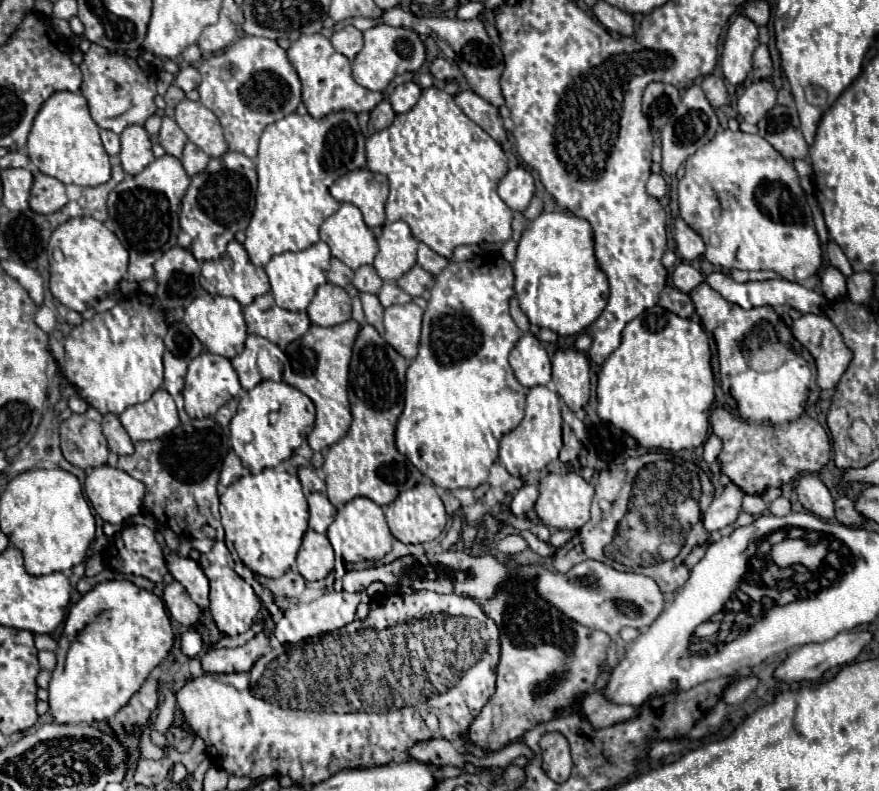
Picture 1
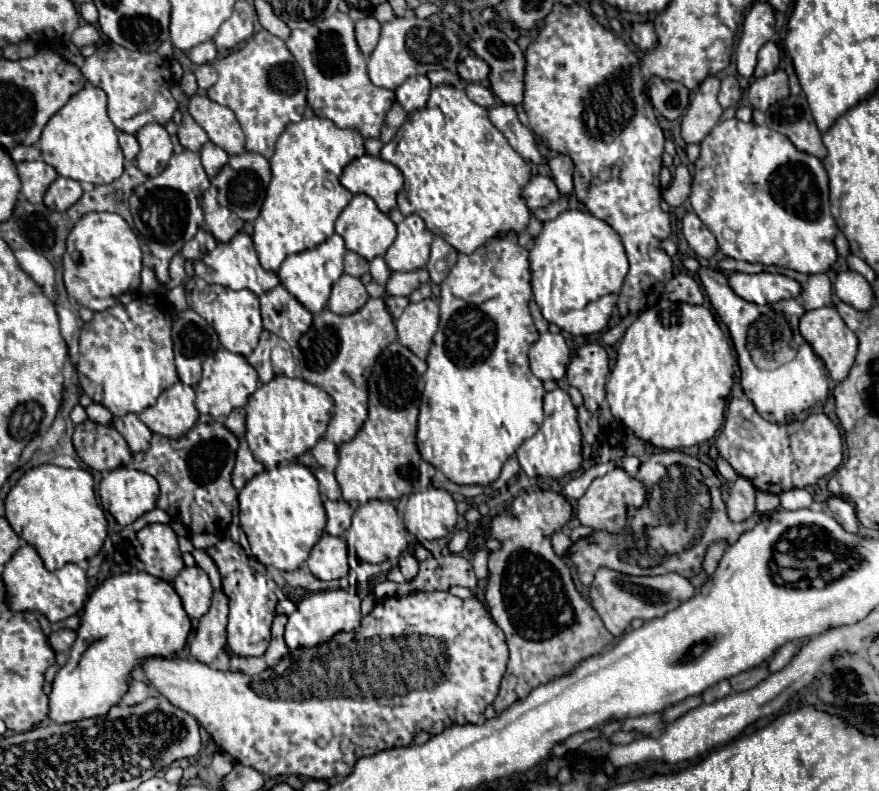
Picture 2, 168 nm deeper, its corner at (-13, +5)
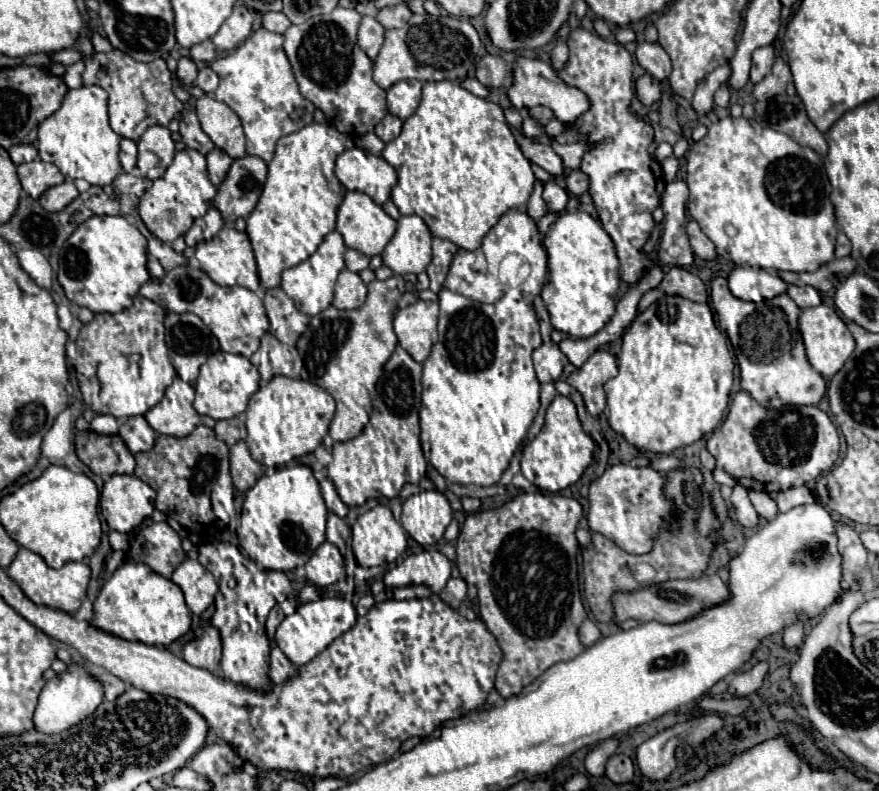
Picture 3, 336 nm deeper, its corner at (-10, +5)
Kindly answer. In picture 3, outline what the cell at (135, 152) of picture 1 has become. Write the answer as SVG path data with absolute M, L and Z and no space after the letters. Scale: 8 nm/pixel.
M164 126L148 128L138 144L138 168L144 178L156 180L160 178L166 168L172 164L174 158L174 142L170 138L170 130Z

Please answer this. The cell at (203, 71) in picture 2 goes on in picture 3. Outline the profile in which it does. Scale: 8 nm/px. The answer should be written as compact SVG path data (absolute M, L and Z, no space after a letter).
M208 66L206 68L202 68L200 72L198 72L198 78L196 78L196 82L194 82L198 88L202 88L206 94L212 94L214 90L216 90L216 86L218 86L218 76L216 76L216 72L212 72Z

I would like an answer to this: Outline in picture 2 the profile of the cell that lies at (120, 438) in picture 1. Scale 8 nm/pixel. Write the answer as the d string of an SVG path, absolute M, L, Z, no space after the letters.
M127 414L123 418L115 418L113 426L127 440L131 452L145 452L149 448L153 432L139 420L137 414Z

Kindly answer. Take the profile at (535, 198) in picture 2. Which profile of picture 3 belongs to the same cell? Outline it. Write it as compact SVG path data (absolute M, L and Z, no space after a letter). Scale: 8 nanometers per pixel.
M546 182L542 198L550 212L562 212L568 202L568 192L558 182Z

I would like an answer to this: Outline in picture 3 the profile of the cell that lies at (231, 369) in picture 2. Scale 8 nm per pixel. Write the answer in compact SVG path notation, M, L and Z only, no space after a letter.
M216 352L200 368L200 376L196 380L194 408L198 414L208 414L214 420L234 418L246 410L250 396L258 390L258 384L260 384L260 374L256 366L250 364L248 358L228 352Z

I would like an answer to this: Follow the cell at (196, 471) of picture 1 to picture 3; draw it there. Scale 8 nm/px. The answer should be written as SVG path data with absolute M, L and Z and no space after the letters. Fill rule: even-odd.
M198 426L186 438L158 436L156 444L148 452L140 452L136 458L134 474L156 490L156 508L174 518L186 530L200 534L212 532L218 526L229 526L237 516L234 509L234 485L228 466L228 446L216 438L212 428ZM218 519L225 519L220 522Z

